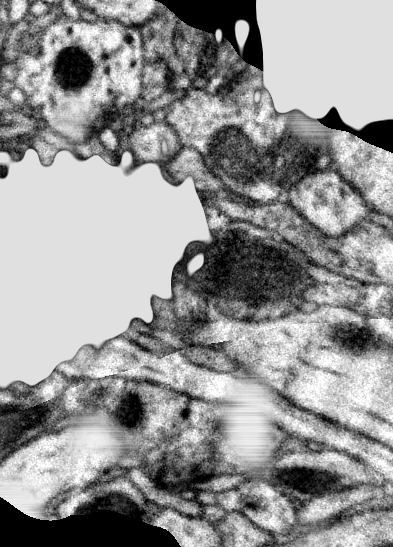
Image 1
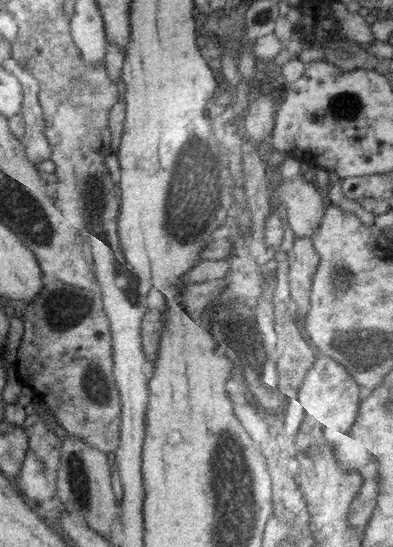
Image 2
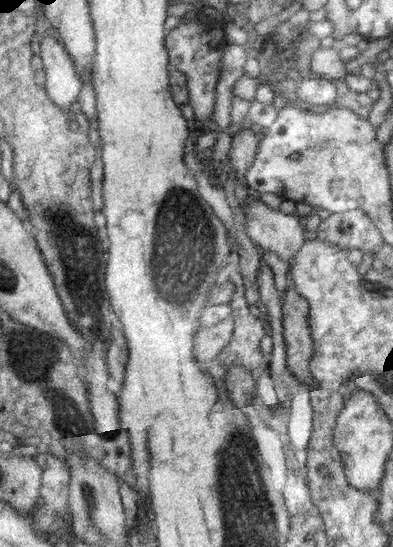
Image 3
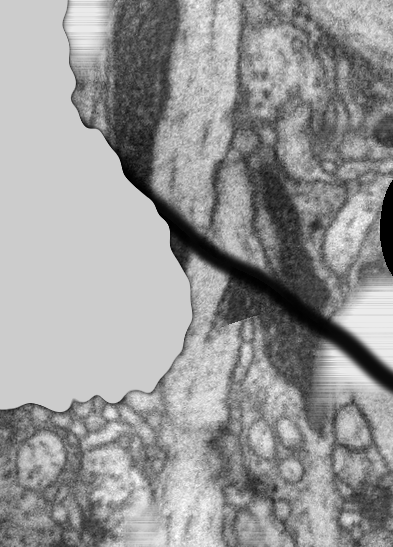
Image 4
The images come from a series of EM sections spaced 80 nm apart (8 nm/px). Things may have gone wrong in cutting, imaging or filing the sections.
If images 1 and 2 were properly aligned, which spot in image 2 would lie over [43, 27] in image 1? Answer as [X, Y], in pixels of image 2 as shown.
[371, 63]

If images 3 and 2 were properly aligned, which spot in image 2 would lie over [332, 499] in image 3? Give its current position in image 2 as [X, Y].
[318, 489]

